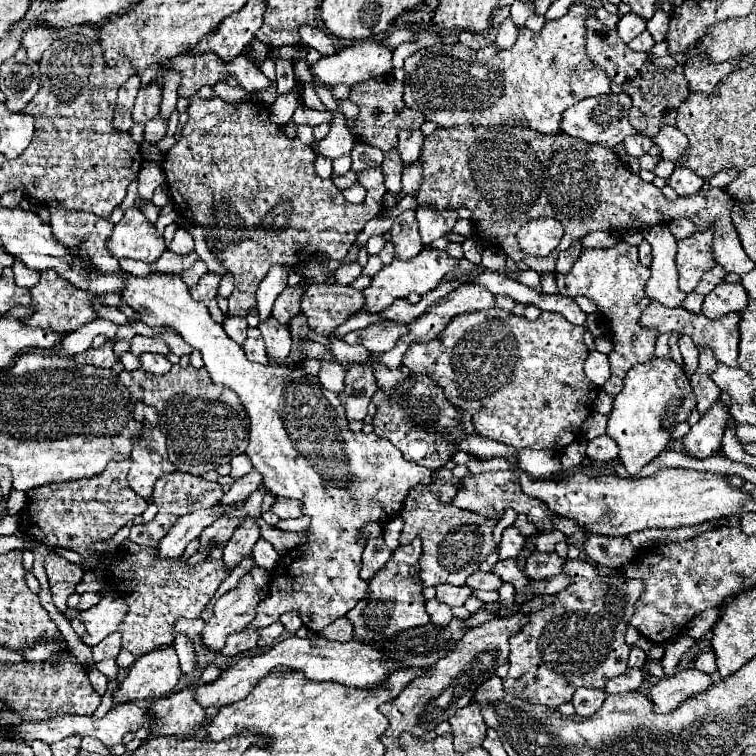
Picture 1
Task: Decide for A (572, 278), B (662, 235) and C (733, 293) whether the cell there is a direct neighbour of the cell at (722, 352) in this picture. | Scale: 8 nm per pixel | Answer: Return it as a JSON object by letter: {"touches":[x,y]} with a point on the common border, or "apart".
{"A":{"touches":[643,325]},"B":{"touches":[664,305]},"C":{"touches":[718,317]}}

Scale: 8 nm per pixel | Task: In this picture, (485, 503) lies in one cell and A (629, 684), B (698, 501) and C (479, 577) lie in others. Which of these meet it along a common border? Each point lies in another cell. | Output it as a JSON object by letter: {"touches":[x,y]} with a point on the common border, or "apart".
{"A":"apart","B":{"touches":[535,497]},"C":"apart"}

